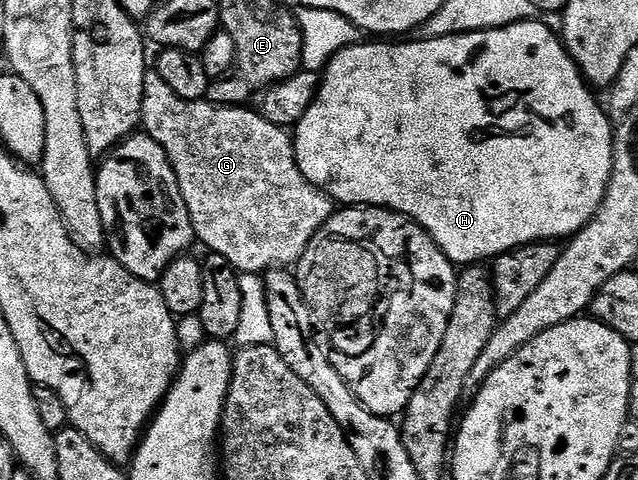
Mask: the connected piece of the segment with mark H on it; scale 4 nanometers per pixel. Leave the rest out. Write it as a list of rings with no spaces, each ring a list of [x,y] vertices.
[[[528,21],[526,23],[514,23],[508,27],[495,27],[492,31],[470,31],[464,35],[446,35],[440,39],[416,38],[415,43],[403,43],[407,41],[371,41],[366,43],[360,41],[351,44],[350,47],[341,49],[334,55],[331,62],[327,64],[321,75],[319,92],[313,101],[311,108],[301,117],[299,126],[294,128],[293,142],[295,145],[295,160],[303,177],[311,182],[311,186],[323,192],[332,201],[339,205],[362,205],[364,207],[388,207],[391,211],[396,211],[406,215],[414,223],[420,223],[428,233],[431,240],[443,250],[456,265],[479,265],[488,259],[494,261],[506,251],[516,251],[519,247],[524,247],[530,243],[541,243],[544,241],[563,241],[568,237],[574,237],[585,225],[595,217],[601,201],[607,195],[607,186],[611,180],[611,170],[613,169],[613,153],[615,152],[615,133],[612,120],[608,112],[599,108],[599,103],[595,100],[596,92],[592,90],[579,67],[567,54],[566,47],[563,46],[560,36],[543,21]]]

